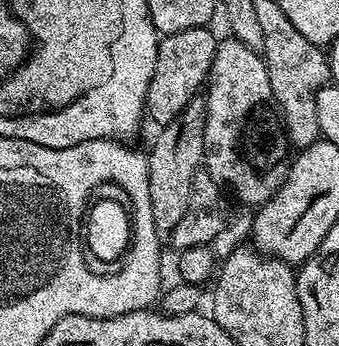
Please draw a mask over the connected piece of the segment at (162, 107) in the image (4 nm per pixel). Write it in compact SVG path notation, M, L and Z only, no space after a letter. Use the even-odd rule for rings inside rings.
M210 27L181 30L177 34L163 36L157 50L157 66L153 66L153 78L149 78L146 115L151 116L155 126L173 122L191 104L191 99L200 95L213 66L217 36Z

